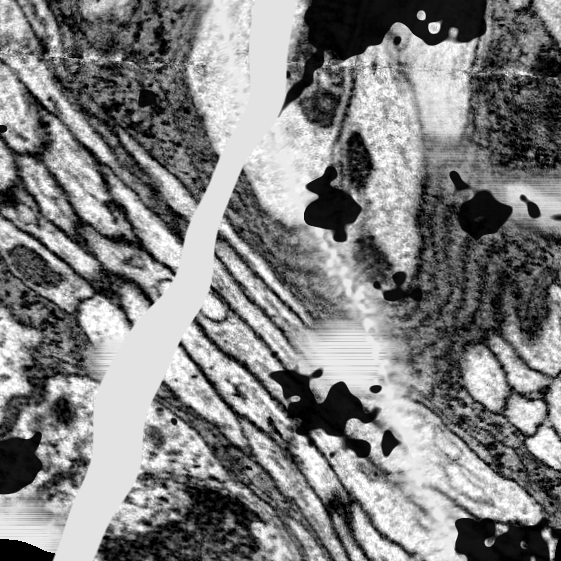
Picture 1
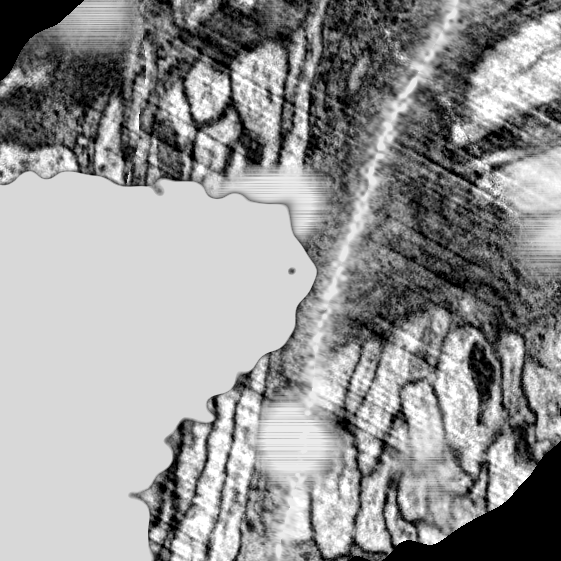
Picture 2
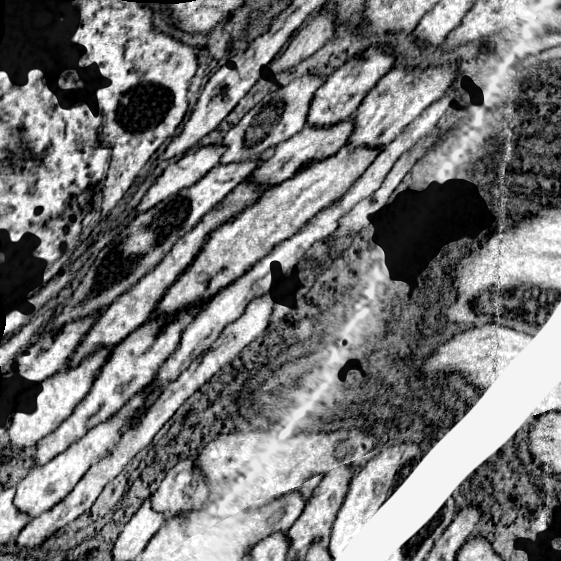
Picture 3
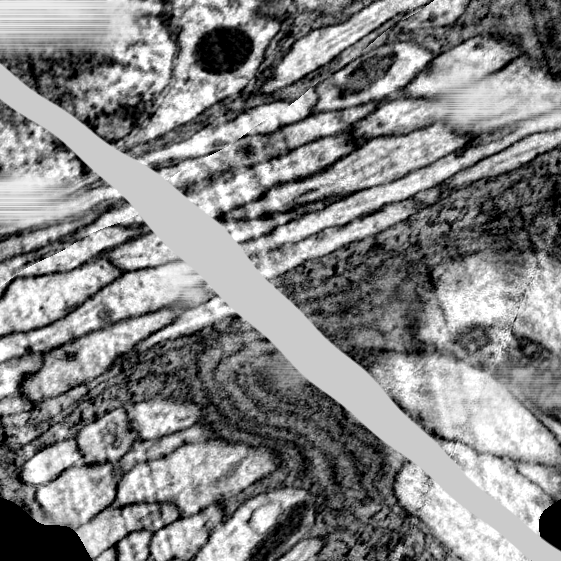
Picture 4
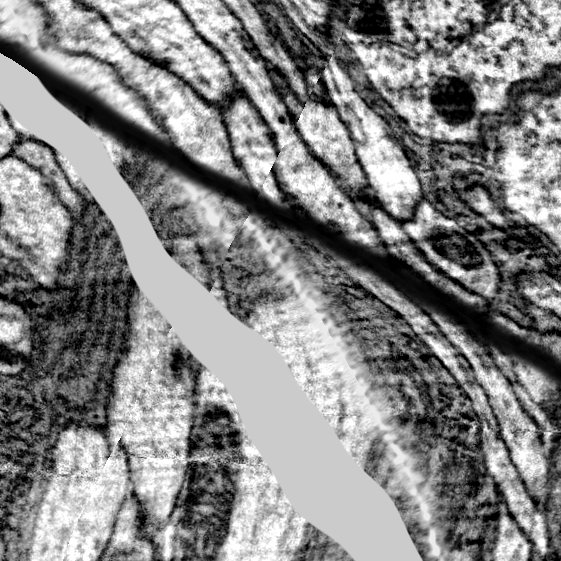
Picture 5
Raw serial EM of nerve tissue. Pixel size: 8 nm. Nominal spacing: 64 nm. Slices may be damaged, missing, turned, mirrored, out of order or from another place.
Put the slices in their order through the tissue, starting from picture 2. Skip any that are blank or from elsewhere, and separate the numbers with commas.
2, 3, 4, 5, 1

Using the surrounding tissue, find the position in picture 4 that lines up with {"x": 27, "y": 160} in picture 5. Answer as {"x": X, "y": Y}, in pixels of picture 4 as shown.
{"x": 123, "y": 470}

